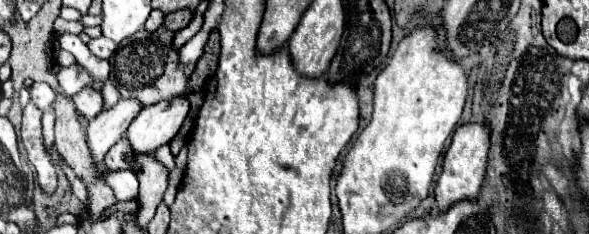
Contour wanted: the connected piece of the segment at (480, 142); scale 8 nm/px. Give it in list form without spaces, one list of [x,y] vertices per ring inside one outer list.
[[[468,122],[454,132],[452,144],[444,156],[442,174],[436,184],[436,208],[438,210],[450,208],[458,200],[478,196],[482,180],[486,176],[488,152],[490,152],[490,124],[488,122],[486,124],[484,122]]]

